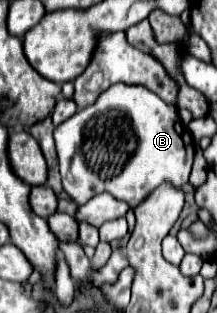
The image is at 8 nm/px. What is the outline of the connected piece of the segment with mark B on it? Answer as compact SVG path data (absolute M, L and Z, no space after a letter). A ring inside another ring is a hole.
M112 85L98 97L94 105L80 109L70 119L66 119L66 123L60 123L54 129L54 141L64 191L78 205L84 205L94 195L106 191L116 199L136 207L142 203L142 199L146 199L146 195L150 195L150 191L154 191L154 187L160 187L162 183L174 183L174 187L186 185L194 157L194 139L182 125L178 111L164 103L156 93L150 93L150 89L140 85Z

